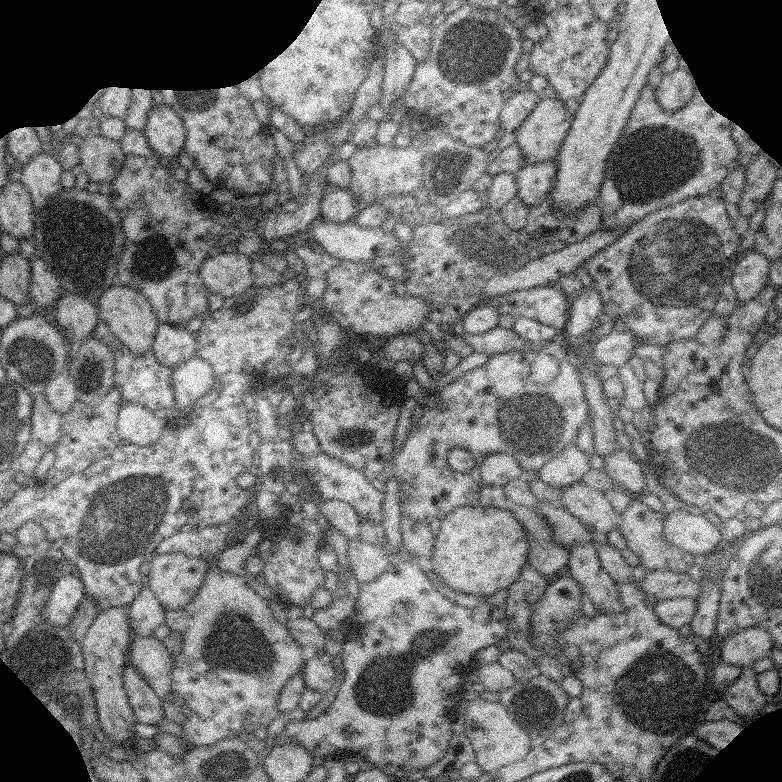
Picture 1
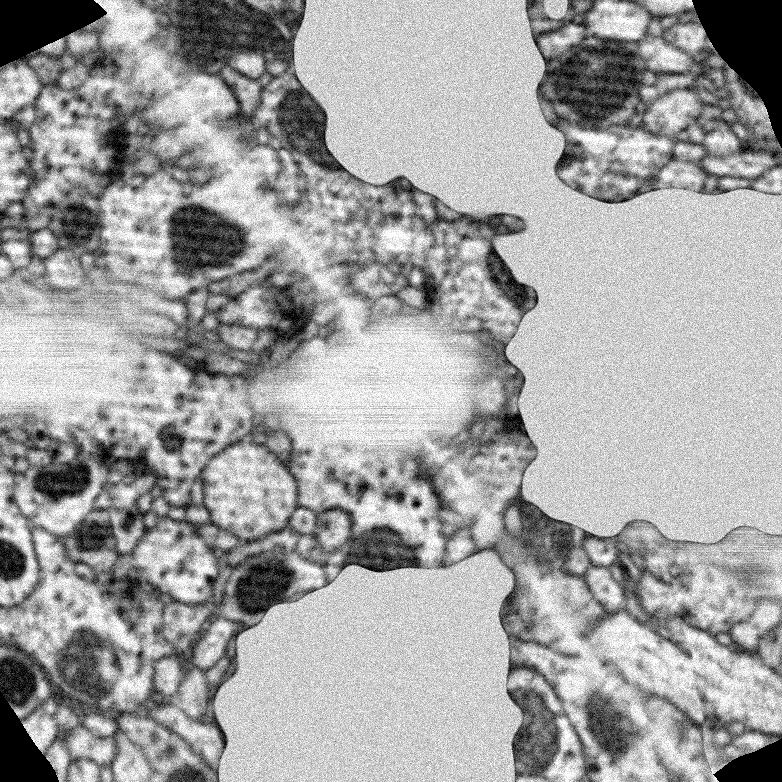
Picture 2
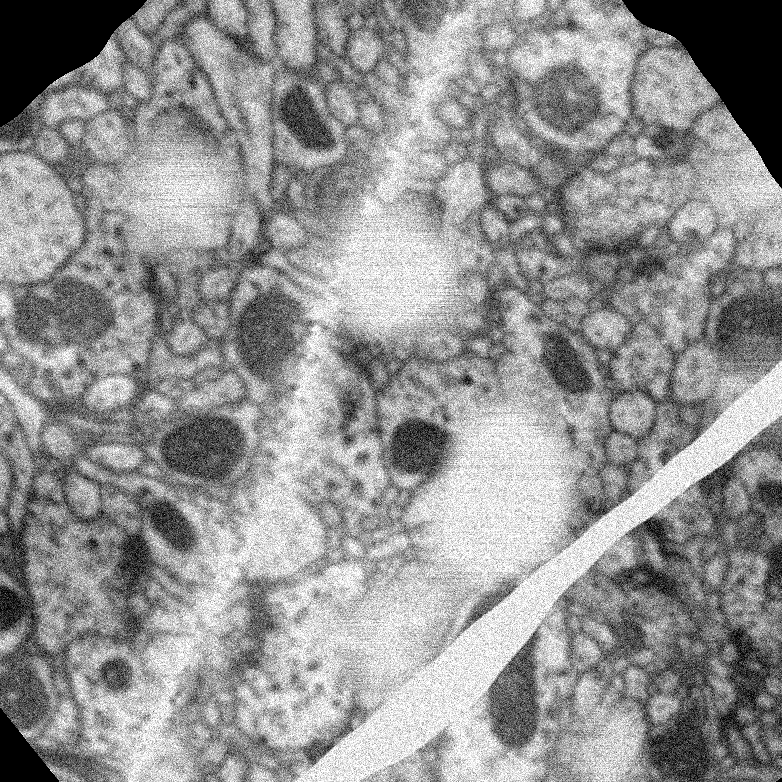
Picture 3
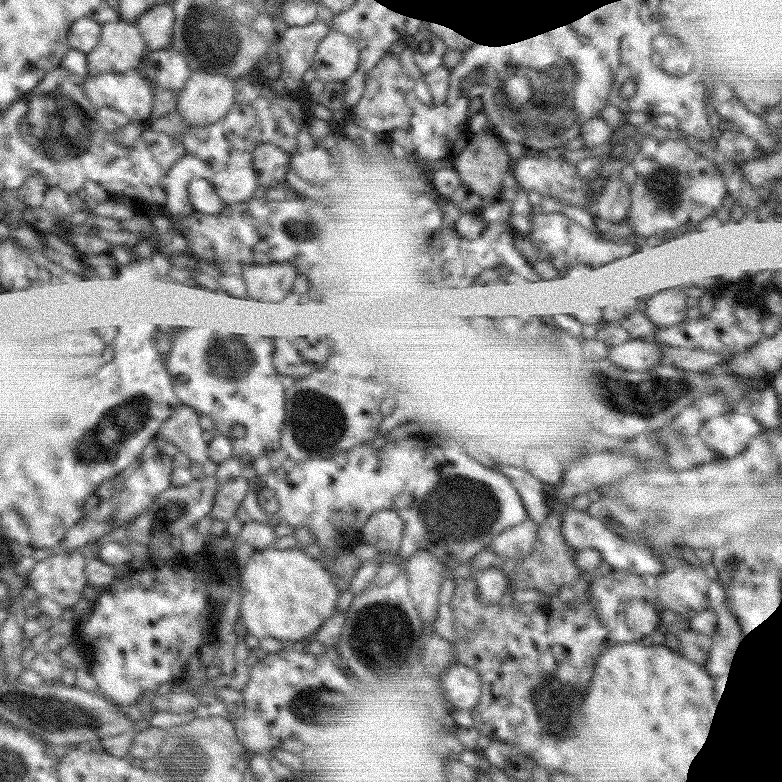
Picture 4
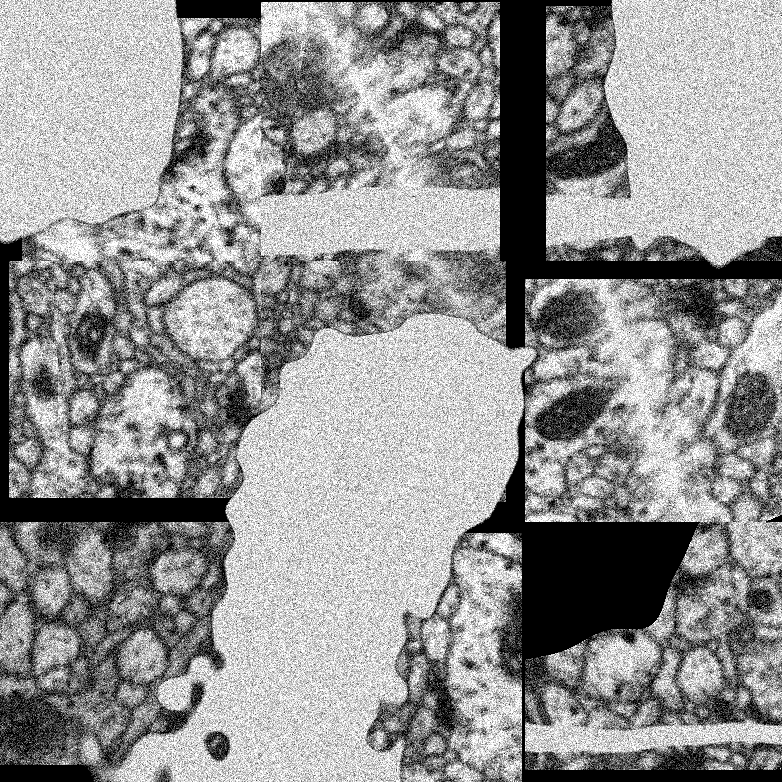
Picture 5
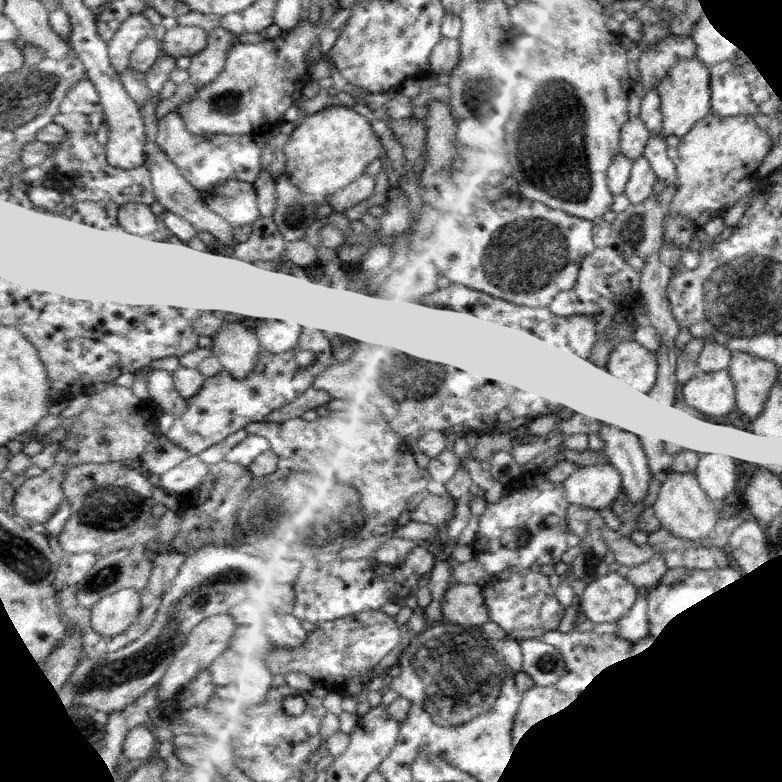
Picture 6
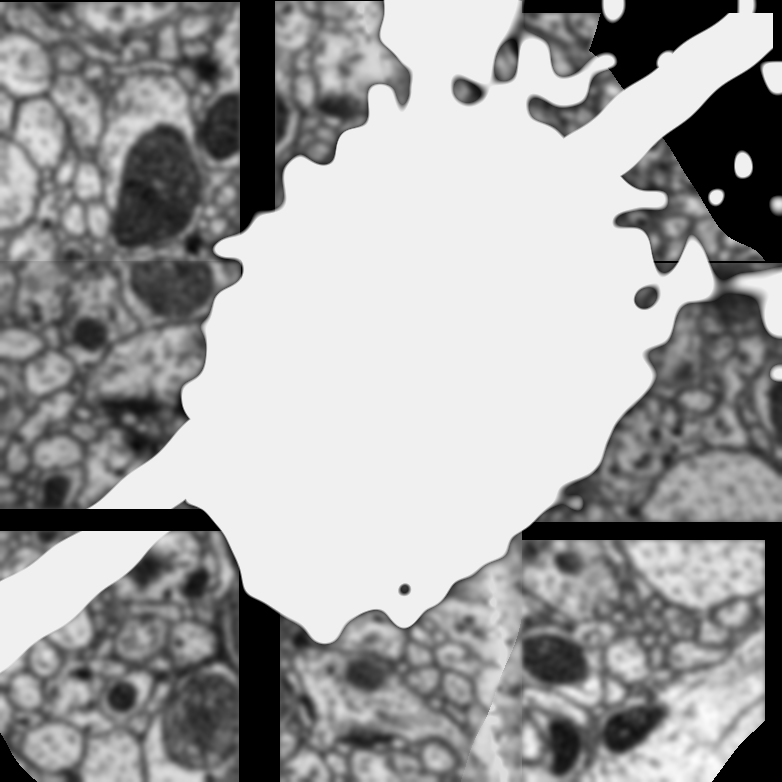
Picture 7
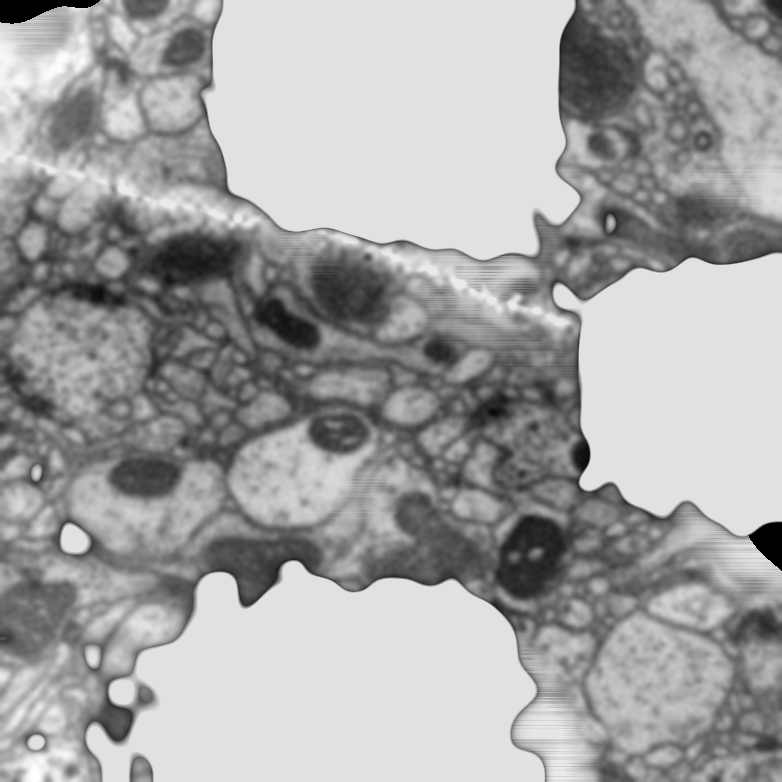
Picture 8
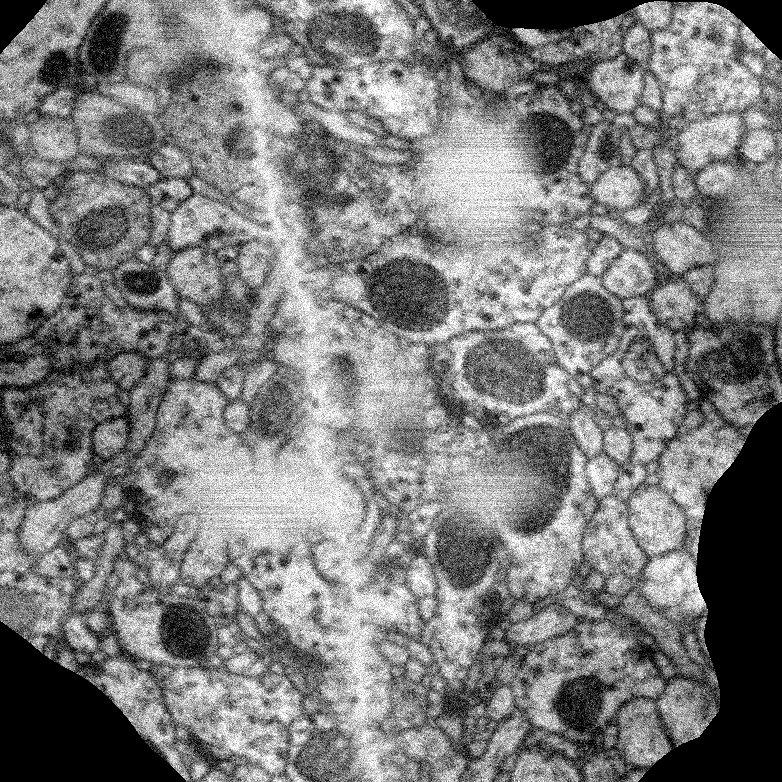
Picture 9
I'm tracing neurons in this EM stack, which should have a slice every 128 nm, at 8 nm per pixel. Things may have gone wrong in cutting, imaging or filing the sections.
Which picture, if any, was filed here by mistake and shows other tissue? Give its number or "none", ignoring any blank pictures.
8

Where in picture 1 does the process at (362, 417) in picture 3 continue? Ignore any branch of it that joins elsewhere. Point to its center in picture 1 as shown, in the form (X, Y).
(495, 407)

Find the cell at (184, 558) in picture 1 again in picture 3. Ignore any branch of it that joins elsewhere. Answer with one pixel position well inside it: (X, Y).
(586, 651)

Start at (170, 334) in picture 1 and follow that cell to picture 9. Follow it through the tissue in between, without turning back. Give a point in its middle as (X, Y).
(631, 275)

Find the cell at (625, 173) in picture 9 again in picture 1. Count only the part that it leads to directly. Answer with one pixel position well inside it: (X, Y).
(227, 274)

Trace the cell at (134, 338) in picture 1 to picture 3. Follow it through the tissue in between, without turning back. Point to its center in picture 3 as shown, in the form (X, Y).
(695, 377)

